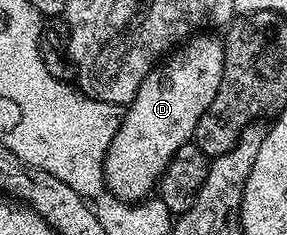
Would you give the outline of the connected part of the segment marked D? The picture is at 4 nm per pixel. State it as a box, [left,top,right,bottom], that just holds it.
[103,34,225,202]

